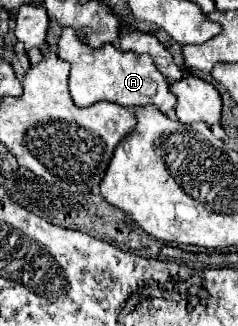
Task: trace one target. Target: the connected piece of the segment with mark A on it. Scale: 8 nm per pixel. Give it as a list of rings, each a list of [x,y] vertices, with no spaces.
[[[62,28],[58,40],[58,56],[72,66],[70,94],[76,106],[90,106],[98,100],[108,100],[126,108],[152,104],[164,114],[176,106],[176,96],[168,90],[168,80],[158,72],[148,54],[136,56],[134,52],[122,52],[114,44],[104,44],[104,48],[90,48],[74,28]]]

